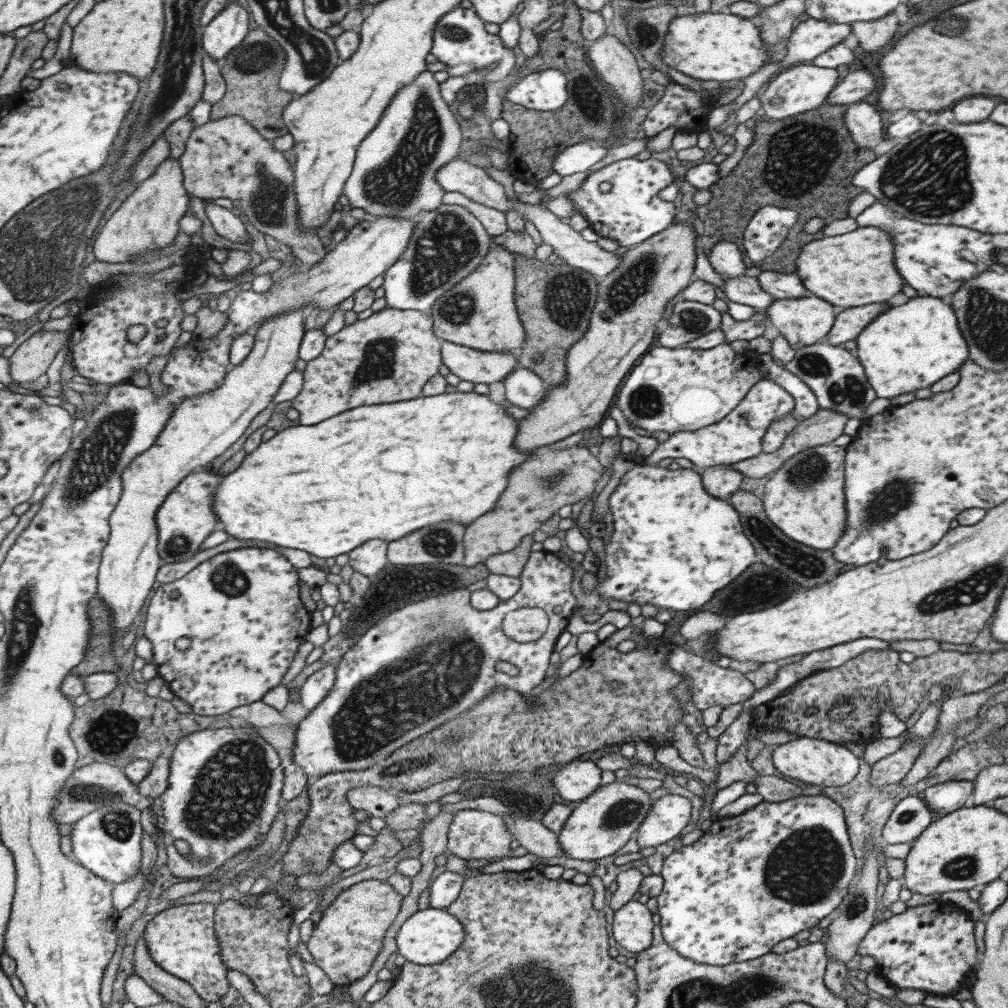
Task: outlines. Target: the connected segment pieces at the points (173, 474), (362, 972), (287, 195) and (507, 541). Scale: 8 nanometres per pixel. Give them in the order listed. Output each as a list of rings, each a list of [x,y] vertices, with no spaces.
[[[296,308],[296,310],[289,310],[288,312],[282,312],[282,314],[276,314],[276,316],[272,316],[268,318],[268,320],[264,320],[261,322],[255,330],[255,334],[253,334],[254,343],[252,344],[251,350],[249,354],[239,363],[228,369],[221,381],[221,384],[215,390],[208,390],[204,392],[204,394],[196,394],[195,396],[190,396],[190,398],[182,398],[182,401],[179,404],[174,406],[173,411],[171,411],[171,415],[169,415],[169,420],[165,423],[165,427],[163,431],[157,435],[157,439],[153,441],[153,445],[149,447],[149,449],[145,450],[145,452],[139,454],[139,456],[135,456],[135,458],[130,462],[121,472],[121,494],[115,508],[111,511],[111,514],[108,518],[109,525],[109,536],[105,542],[105,547],[102,551],[101,562],[99,563],[98,575],[96,580],[96,589],[97,589],[97,597],[102,598],[106,607],[110,608],[110,618],[112,620],[112,625],[114,626],[114,640],[117,638],[122,638],[123,628],[129,626],[133,620],[135,620],[135,616],[137,616],[137,612],[139,612],[139,608],[143,604],[143,600],[145,600],[145,596],[147,596],[148,590],[151,590],[151,584],[155,581],[156,572],[159,566],[161,565],[161,560],[159,556],[157,556],[157,540],[158,534],[156,529],[155,522],[155,512],[159,508],[159,505],[165,500],[165,497],[179,484],[179,482],[188,476],[190,473],[197,469],[201,469],[202,466],[205,466],[207,462],[211,462],[213,458],[221,455],[231,444],[233,444],[238,438],[245,432],[245,429],[249,426],[249,423],[257,414],[259,414],[263,408],[271,405],[272,398],[276,395],[280,384],[283,382],[283,379],[294,370],[295,360],[298,359],[298,346],[303,338],[304,333],[304,319],[305,313],[307,312],[307,308]]]
[[[385,880],[357,882],[340,894],[321,914],[306,943],[313,963],[334,986],[346,986],[365,976],[382,949],[385,931],[399,913],[402,897]]]
[[[233,115],[209,120],[205,124],[191,129],[185,141],[184,151],[178,158],[178,163],[182,172],[182,185],[189,196],[197,196],[202,200],[213,198],[240,200],[244,218],[247,218],[248,223],[255,230],[271,236],[281,246],[288,246],[294,258],[297,258],[303,267],[309,268],[322,259],[326,252],[322,249],[321,241],[317,238],[316,233],[302,227],[297,218],[296,198],[292,185],[294,172],[286,155],[275,150],[272,142],[255,131],[245,118]]]
[[[551,445],[537,448],[533,456],[513,468],[507,488],[499,496],[497,504],[465,528],[462,536],[464,558],[461,564],[470,567],[483,563],[489,556],[514,550],[522,536],[537,530],[558,508],[587,498],[602,473],[597,458],[585,448],[576,446],[559,451],[553,450]]]

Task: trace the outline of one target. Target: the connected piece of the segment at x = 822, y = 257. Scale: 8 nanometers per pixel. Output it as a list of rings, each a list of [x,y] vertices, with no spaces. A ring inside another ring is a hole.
[[[857,227],[851,232],[809,241],[796,258],[799,280],[811,295],[835,306],[851,308],[885,302],[901,291],[904,280],[893,262],[892,238],[877,227]]]

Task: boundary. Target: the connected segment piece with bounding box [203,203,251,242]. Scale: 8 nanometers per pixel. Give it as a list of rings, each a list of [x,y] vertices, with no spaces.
[[[204,203],[203,209],[213,230],[221,238],[225,238],[229,242],[251,241],[245,231],[245,226],[234,216],[234,212],[223,209],[221,206],[214,206],[212,203]]]

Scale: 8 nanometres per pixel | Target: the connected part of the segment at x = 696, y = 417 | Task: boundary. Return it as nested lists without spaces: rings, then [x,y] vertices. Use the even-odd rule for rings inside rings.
[[[723,343],[707,350],[694,349],[685,346],[677,348],[653,347],[641,355],[639,364],[632,366],[626,374],[623,386],[615,396],[615,406],[625,418],[637,428],[649,433],[666,432],[671,435],[679,431],[693,432],[707,427],[725,417],[745,393],[762,379],[760,371],[760,354],[752,349],[742,353],[735,352],[730,343]]]

